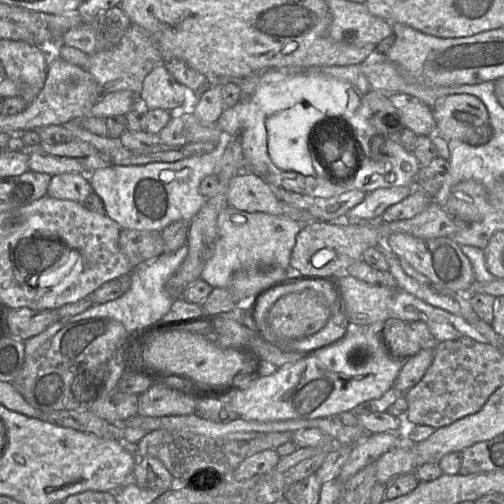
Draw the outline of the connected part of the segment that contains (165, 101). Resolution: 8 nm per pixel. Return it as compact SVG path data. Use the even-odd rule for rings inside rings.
M158 64L146 75L138 103L147 110L172 111L187 104L190 93L181 85L163 64Z

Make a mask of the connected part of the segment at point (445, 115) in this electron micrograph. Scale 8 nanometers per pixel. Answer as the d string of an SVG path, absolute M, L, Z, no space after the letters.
M453 94L432 107L436 133L447 140L464 141L476 128L489 124L484 103L471 94Z

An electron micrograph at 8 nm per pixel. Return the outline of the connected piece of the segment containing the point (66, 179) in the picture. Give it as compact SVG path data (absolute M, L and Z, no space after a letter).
M79 173L54 175L47 188L47 195L63 200L83 202L93 191L89 177Z

